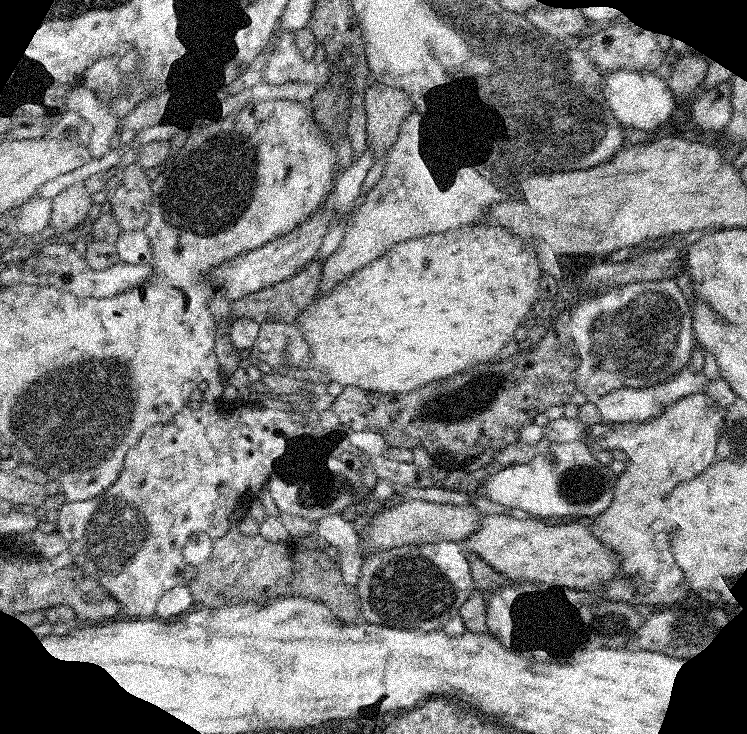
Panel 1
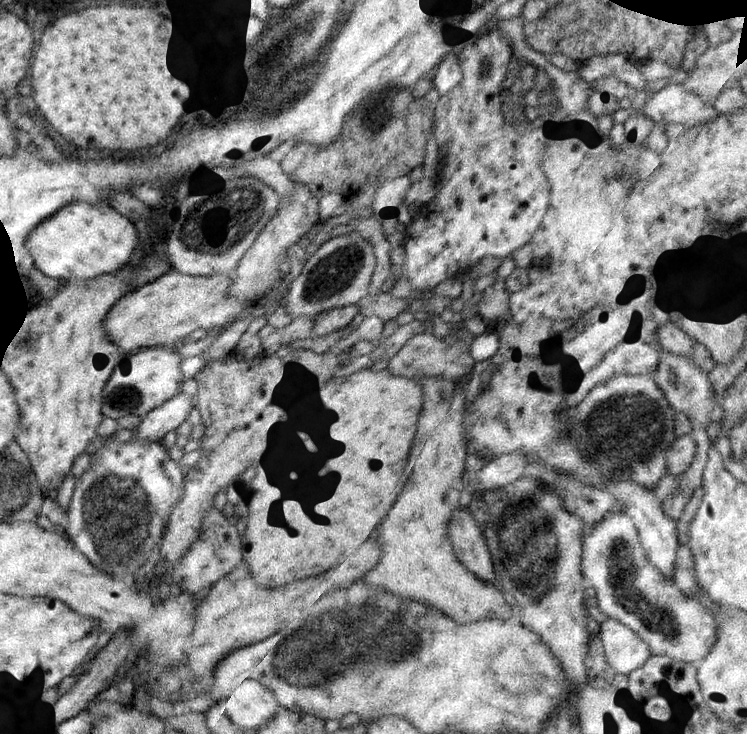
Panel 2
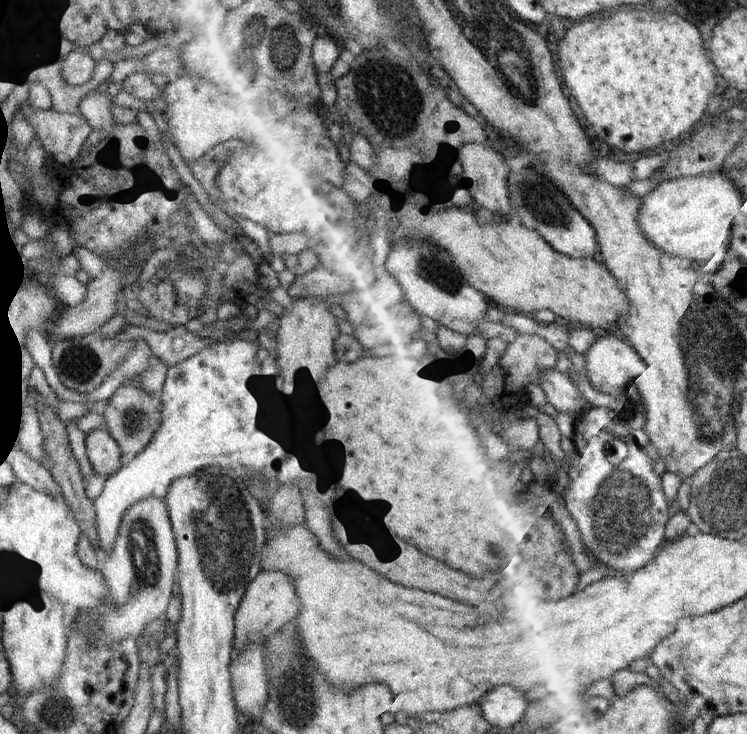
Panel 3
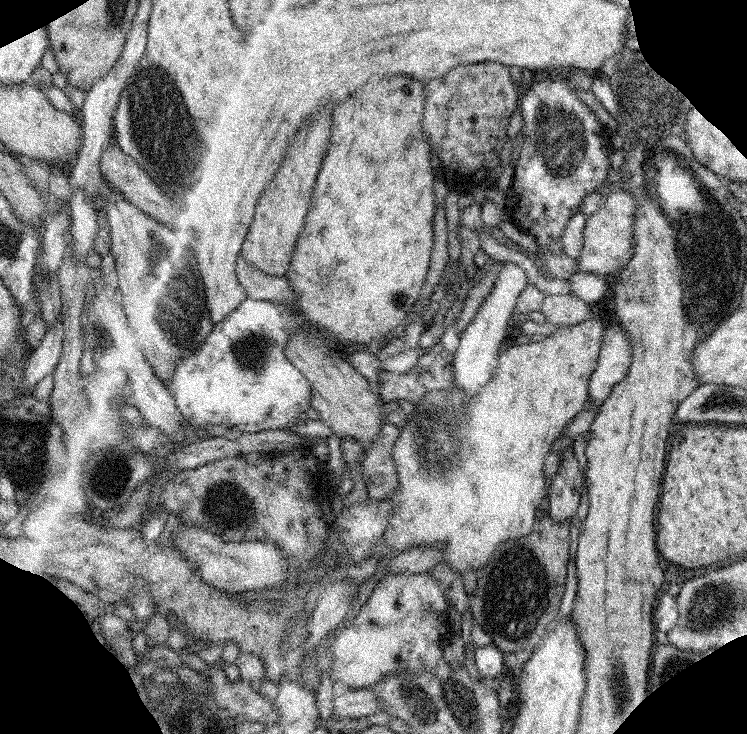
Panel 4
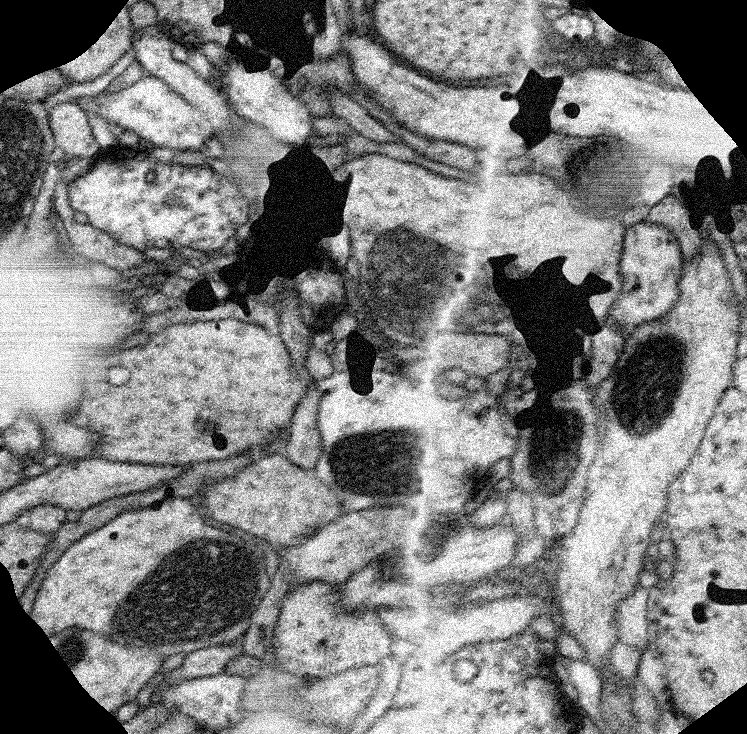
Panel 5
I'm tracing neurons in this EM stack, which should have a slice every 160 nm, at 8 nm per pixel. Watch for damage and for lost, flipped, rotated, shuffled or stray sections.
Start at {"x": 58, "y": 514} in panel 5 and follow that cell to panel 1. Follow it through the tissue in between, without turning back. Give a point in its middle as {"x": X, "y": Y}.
{"x": 562, "y": 21}

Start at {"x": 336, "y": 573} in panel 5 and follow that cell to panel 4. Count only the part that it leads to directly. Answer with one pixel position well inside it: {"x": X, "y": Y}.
{"x": 423, "y": 25}

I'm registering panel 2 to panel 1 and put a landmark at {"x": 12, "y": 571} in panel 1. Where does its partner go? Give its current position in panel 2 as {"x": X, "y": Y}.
{"x": 608, "y": 30}

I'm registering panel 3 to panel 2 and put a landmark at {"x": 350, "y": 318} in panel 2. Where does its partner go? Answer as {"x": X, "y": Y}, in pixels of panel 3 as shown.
{"x": 397, "y": 303}

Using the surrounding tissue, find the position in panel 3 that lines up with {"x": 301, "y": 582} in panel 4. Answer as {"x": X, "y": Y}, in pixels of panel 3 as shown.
{"x": 200, "y": 184}

